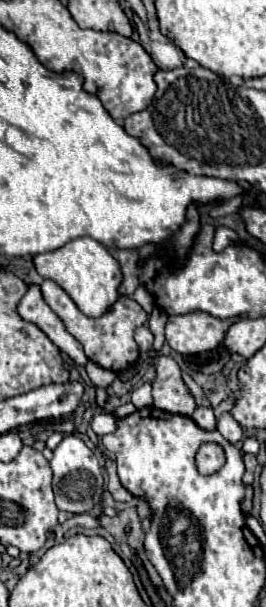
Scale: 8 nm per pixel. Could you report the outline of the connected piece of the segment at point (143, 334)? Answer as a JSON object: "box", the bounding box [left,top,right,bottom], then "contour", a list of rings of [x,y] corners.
{"box":[134,326,152,352],"contour":[[[140,326],[136,332],[134,332],[134,340],[140,348],[140,352],[148,352],[152,348],[152,332],[148,330],[148,326]]]}

